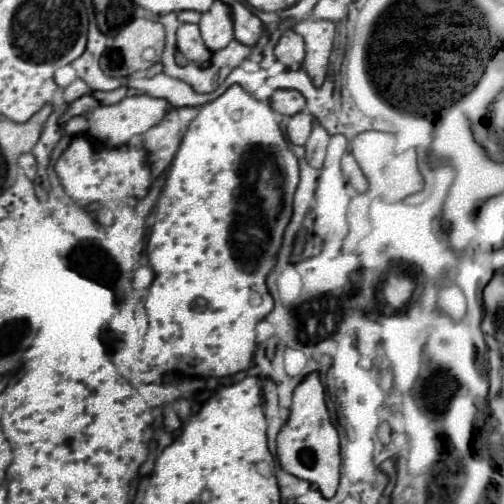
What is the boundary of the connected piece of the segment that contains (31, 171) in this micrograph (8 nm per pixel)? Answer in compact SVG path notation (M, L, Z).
M22 154L20 158L18 158L18 164L20 164L20 168L24 170L24 174L28 176L28 178L34 178L36 176L36 158L34 158L34 154Z

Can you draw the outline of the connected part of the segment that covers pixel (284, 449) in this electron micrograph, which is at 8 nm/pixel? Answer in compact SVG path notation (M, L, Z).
M322 396L322 416L318 422L312 422L312 420L286 422L280 428L278 462L286 472L290 472L302 480L308 480L312 486L316 486L324 494L324 498L332 498L336 494L338 478L340 478L340 438L338 438L338 430L332 424L328 408L324 412L324 396Z

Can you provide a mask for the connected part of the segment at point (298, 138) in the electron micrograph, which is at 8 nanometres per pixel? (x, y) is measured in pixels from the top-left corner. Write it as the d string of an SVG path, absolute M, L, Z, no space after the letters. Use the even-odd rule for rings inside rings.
M302 110L300 114L296 114L296 116L292 116L290 118L290 122L288 122L288 128L286 128L286 132L288 132L288 140L292 142L292 144L306 144L306 140L308 140L308 136L310 136L310 132L312 132L312 126L314 126L314 116L308 112L308 110Z

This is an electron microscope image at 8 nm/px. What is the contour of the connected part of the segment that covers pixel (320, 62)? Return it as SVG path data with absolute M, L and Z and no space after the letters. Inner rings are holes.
M306 18L294 26L294 32L298 32L306 42L306 58L302 62L302 68L312 78L312 84L320 88L326 78L328 58L332 52L332 40L336 34L334 22Z

